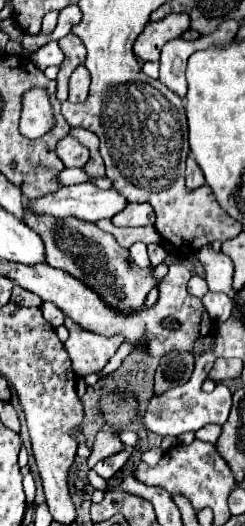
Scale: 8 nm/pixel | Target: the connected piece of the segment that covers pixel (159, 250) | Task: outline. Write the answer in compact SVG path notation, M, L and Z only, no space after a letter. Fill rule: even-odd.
M150 244L148 246L148 256L150 256L150 262L152 262L152 266L158 266L164 258L166 258L166 250L160 246L160 244Z

